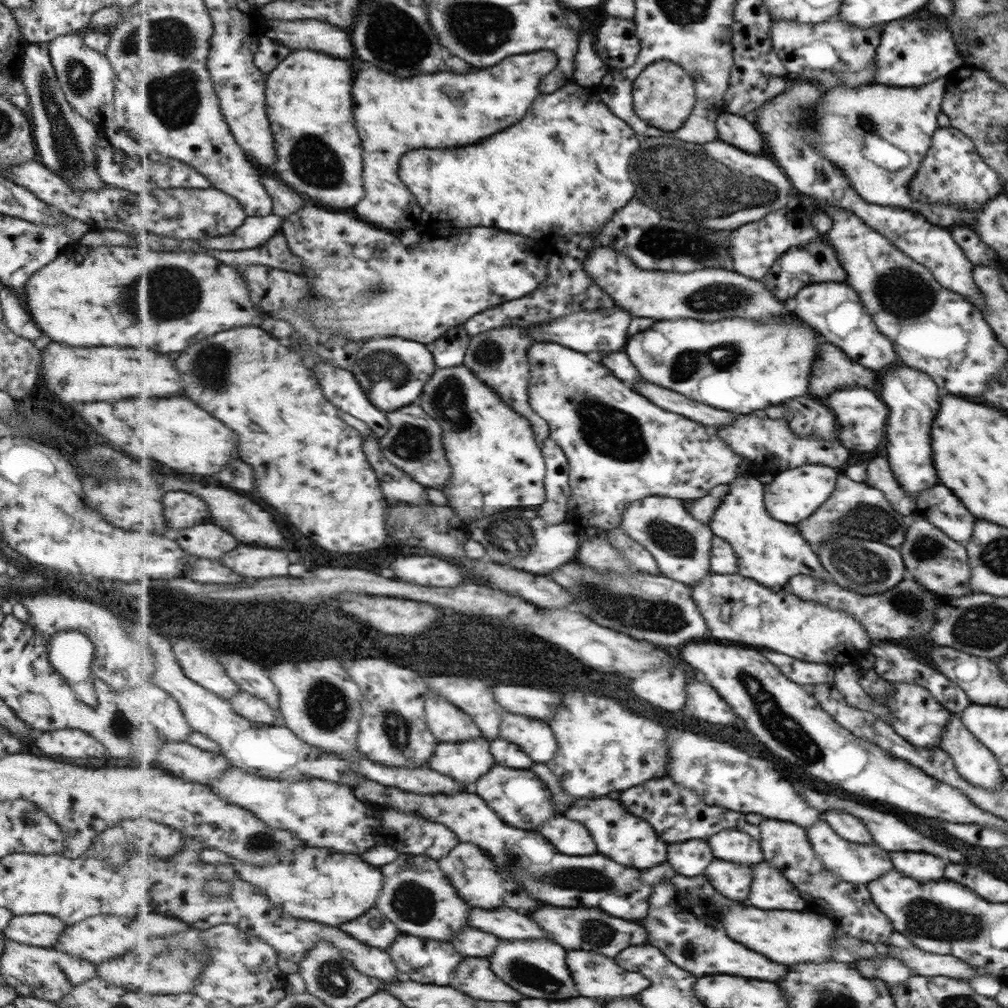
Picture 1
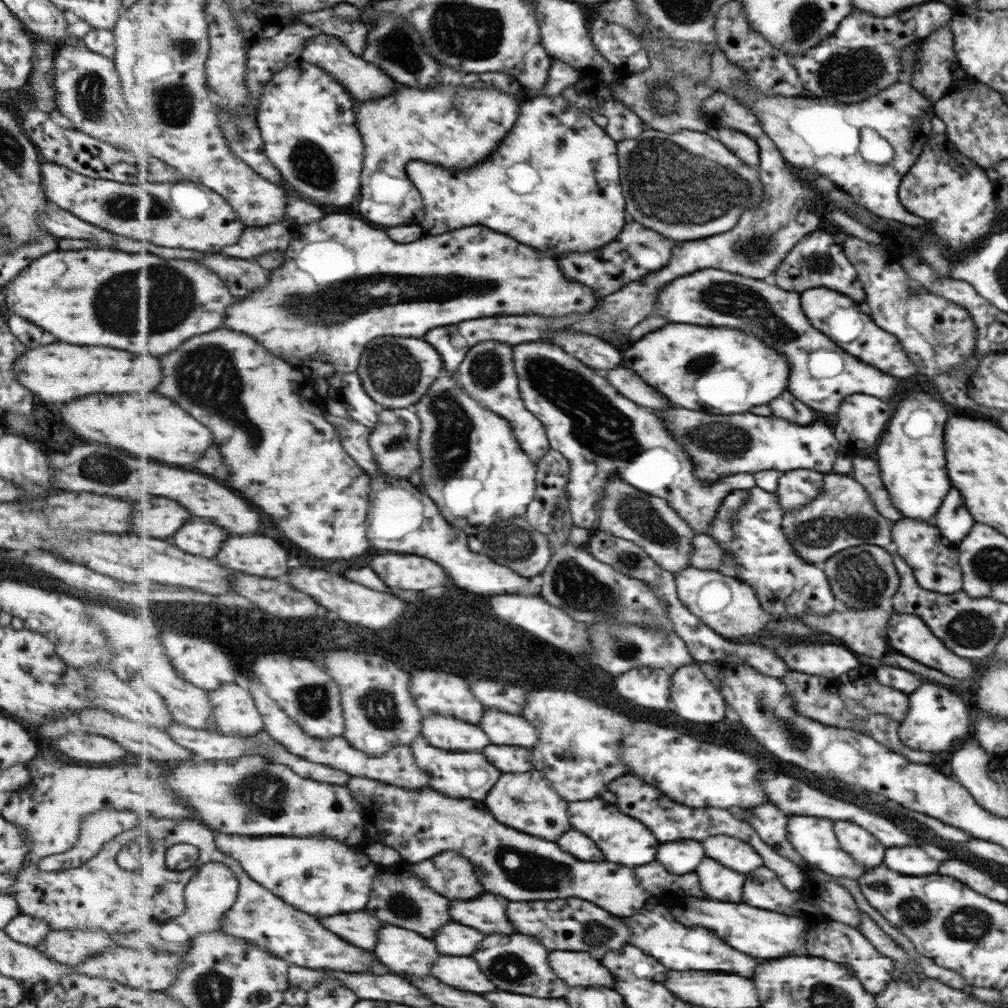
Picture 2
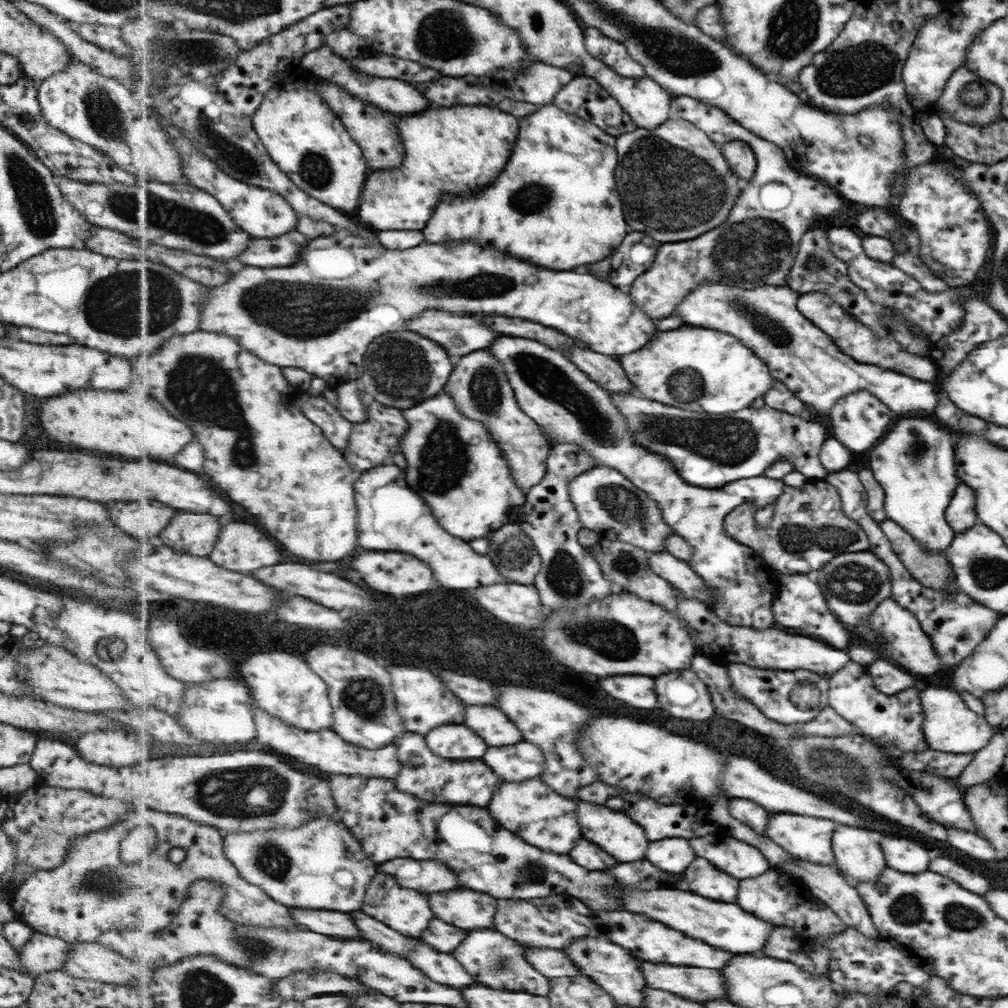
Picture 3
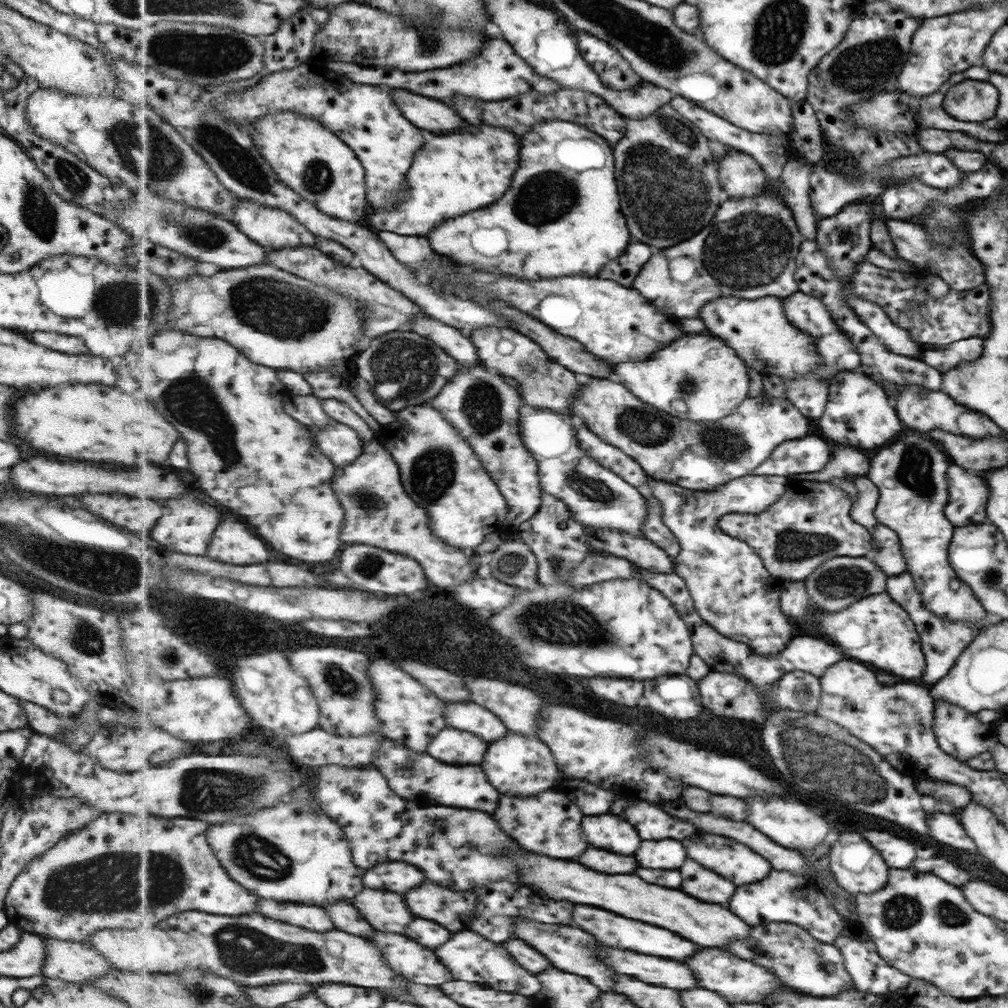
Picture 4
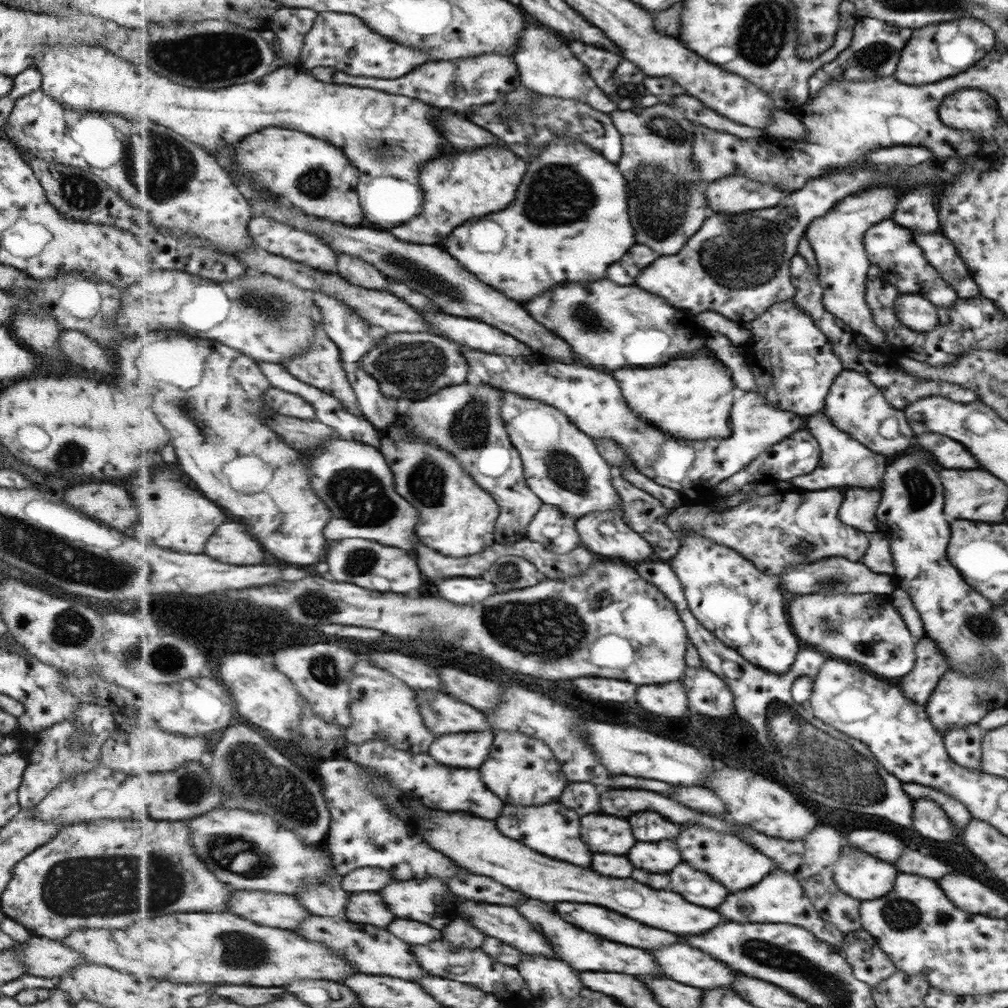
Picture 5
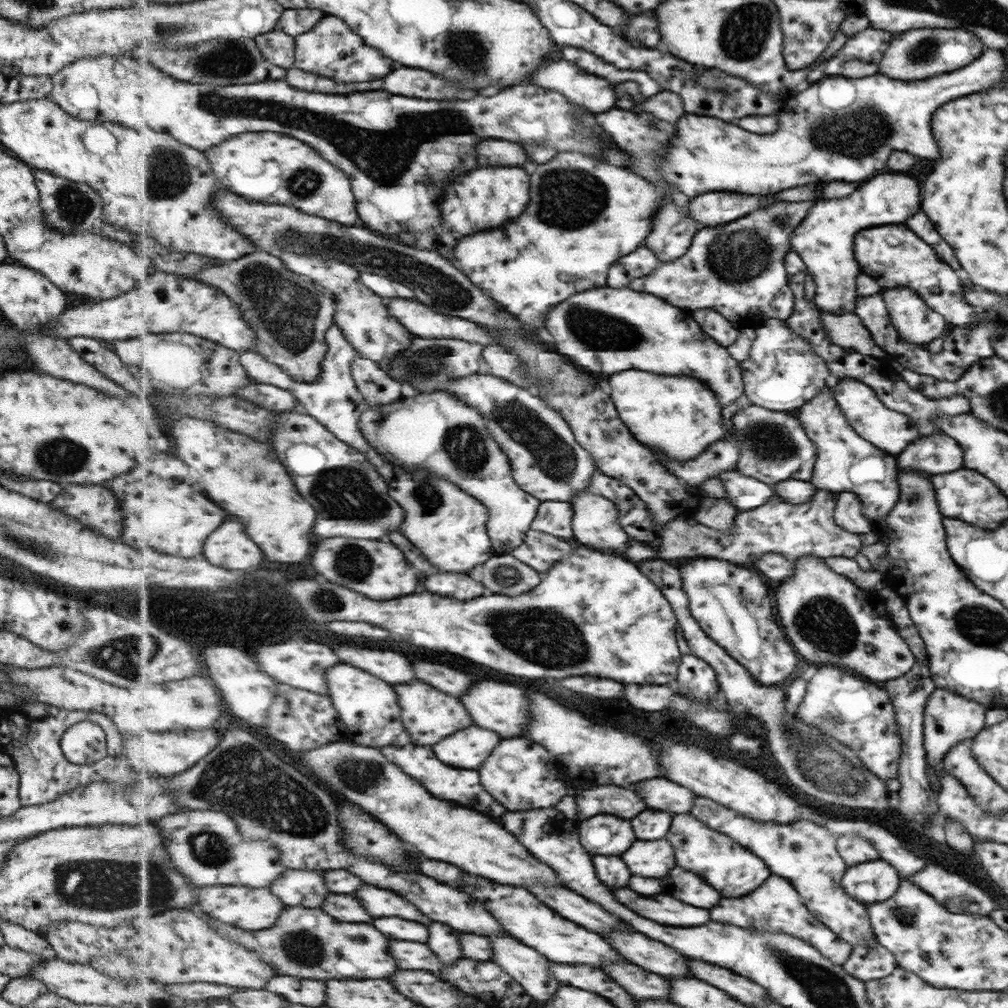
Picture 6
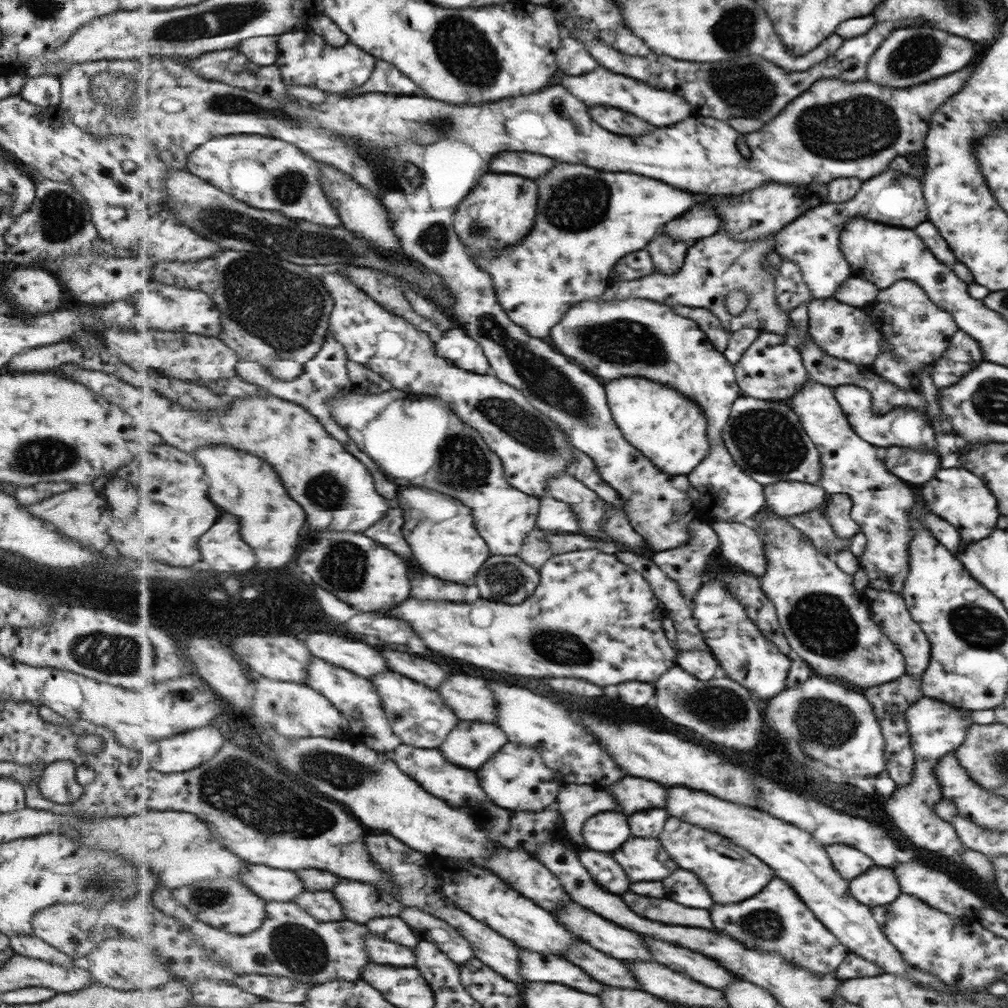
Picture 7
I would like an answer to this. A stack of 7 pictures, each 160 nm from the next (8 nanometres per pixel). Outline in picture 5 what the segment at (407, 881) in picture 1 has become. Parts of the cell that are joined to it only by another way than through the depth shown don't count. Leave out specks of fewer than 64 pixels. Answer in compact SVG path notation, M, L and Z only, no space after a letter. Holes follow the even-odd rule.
M365 892L365 894L351 894L347 904L347 918L349 921L361 922L361 924L373 924L379 928L387 929L391 922L398 918L387 908L381 894Z

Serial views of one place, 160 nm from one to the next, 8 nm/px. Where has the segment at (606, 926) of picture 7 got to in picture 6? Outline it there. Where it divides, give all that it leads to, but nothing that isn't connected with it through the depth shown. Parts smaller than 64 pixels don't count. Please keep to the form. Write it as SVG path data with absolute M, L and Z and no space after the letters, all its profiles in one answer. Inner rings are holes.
M611 932L602 934L619 948L620 955L627 958L630 963L635 963L645 970L655 972L663 977L687 977L691 976L687 958L679 954L675 948L651 940L645 934L639 932Z

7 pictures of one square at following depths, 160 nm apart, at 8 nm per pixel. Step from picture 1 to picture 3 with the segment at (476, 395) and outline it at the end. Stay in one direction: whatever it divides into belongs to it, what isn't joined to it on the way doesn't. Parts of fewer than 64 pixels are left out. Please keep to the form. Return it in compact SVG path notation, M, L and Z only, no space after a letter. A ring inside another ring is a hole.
M450 393L439 394L437 398L431 398L404 413L410 421L410 430L401 442L407 462L407 484L430 504L439 524L447 532L469 542L488 537L505 525L518 521L527 504L527 493L518 487L505 452L502 452L502 447L494 440L494 436L490 435L490 428L486 424L471 420L460 412L457 401Z

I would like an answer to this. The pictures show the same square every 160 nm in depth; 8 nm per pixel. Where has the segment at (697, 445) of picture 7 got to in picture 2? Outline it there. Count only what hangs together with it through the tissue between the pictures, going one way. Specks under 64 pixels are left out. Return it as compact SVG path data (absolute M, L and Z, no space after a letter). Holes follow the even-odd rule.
M667 324L665 328L651 331L636 342L631 343L630 346L624 347L622 350L622 357L623 366L634 369L636 373L639 373L639 376L643 377L643 380L647 381L647 384L655 387L659 392L662 392L667 396L674 406L695 411L705 411L708 414L733 415L747 413L753 406L763 406L763 404L769 406L772 400L779 398L790 388L791 365L790 360L788 360L785 353L779 352L777 348L767 344L761 337L751 336L750 333L737 328L705 328L705 326L697 326L697 324Z

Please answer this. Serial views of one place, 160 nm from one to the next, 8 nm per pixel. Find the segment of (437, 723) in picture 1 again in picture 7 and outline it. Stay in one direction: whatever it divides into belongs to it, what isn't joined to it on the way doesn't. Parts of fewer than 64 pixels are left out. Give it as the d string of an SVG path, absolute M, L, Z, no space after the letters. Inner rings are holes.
M462 721L443 743L443 754L453 764L477 770L487 764L510 740L495 723Z

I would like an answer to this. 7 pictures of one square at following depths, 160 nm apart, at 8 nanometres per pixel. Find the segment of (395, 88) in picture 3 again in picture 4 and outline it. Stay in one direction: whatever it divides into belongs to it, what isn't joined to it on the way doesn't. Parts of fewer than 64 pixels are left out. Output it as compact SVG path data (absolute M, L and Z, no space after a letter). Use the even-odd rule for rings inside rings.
M391 90L391 92L399 108L403 108L403 114L419 128L439 134L451 134L467 126L467 122L451 106L441 104L439 100L413 94L409 90Z

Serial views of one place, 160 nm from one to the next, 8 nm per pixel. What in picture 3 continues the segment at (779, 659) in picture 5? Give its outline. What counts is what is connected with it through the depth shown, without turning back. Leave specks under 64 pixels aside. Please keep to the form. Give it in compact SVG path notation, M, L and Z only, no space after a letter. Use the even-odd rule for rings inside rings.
M507 335L495 339L489 348L491 352L495 352L494 357L502 361L506 372L509 373L510 383L514 387L514 393L523 411L538 421L543 432L553 440L553 444L579 444L584 451L596 458L598 464L596 468L608 466L620 470L633 484L658 501L667 524L670 524L679 536L689 540L694 548L694 555L688 563L692 570L704 578L704 581L714 590L716 603L715 608L711 610L714 610L717 616L731 626L753 628L757 631L779 628L775 622L773 608L774 598L779 588L776 574L754 548L735 540L724 526L726 516L742 504L752 502L757 511L768 504L776 503L784 493L786 485L783 479L777 480L761 475L751 479L737 480L718 489L701 488L699 485L689 484L666 456L653 454L634 439L634 432L628 427L625 415L614 404L613 392L603 388L598 381L583 372L583 369L579 368L565 353L538 340Z

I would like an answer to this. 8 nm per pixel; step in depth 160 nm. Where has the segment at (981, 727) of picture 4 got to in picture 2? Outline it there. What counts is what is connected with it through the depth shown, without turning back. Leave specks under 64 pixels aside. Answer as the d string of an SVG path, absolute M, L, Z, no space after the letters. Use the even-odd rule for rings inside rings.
M925 682L913 692L910 692L908 696L909 710L906 712L906 718L895 727L895 733L898 739L906 747L909 747L911 750L941 754L941 750L947 750L947 748L955 746L957 740L959 740L959 744L967 740L967 736L969 736L969 710L967 710L967 706L961 702L959 696L951 694L949 690L945 690L942 685L936 684L935 682Z

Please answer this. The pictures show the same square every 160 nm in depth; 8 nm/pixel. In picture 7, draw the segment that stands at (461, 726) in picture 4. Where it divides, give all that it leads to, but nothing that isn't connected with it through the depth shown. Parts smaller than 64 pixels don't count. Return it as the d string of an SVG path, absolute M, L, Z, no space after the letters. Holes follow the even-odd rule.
M394 671L377 674L371 677L371 681L377 685L379 697L383 700L383 709L387 712L387 720L404 744L417 748L439 748L461 722L451 706L443 701L443 696L437 689Z

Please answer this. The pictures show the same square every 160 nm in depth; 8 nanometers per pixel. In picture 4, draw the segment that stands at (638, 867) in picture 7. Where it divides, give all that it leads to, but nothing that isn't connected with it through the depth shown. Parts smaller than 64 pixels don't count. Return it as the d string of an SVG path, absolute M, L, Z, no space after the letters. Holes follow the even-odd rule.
M677 840L663 842L643 842L643 848L637 852L639 864L643 868L659 868L659 870L677 870L687 860L687 850Z

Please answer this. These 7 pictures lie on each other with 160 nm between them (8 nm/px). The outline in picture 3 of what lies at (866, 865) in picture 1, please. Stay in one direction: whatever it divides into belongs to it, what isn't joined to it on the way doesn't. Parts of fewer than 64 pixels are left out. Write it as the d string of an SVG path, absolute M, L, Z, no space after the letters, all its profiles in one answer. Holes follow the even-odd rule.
M771 813L766 836L790 853L794 858L824 865L835 865L835 856L831 845L833 822L823 818L813 818L802 814Z

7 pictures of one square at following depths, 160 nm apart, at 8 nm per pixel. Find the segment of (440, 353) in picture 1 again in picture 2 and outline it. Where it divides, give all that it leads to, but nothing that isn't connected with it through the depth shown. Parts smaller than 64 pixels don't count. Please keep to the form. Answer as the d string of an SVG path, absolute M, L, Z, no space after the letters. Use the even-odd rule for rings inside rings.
M717 92L702 104L702 113L710 120L712 128L733 128L733 130L749 134L749 137L753 138L761 149L760 167L747 165L747 162L743 162L742 158L727 148L723 142L715 136L711 138L705 132L686 130L669 134L653 130L645 124L646 129L641 133L641 136L618 142L619 161L622 166L622 187L626 190L628 218L639 221L647 228L655 228L657 232L661 232L665 236L671 236L671 240L695 240L695 242L683 242L679 248L674 248L673 259L667 268L663 268L657 274L647 274L643 280L630 282L619 292L603 298L600 305L588 314L565 316L565 318L497 315L433 328L424 336L424 339L438 348L445 361L445 370L449 374L456 372L471 348L488 340L517 346L541 340L549 340L550 342L550 334L555 331L575 331L597 335L607 342L618 342L623 335L631 332L631 328L635 328L639 322L643 322L645 318L649 318L651 314L655 313L659 293L670 282L683 278L687 274L705 270L705 268L717 268L724 272L759 280L772 279L774 273L778 271L779 265L796 247L796 244L807 234L817 229L815 226L817 220L815 218L807 220L807 216L803 216L803 210L811 204L823 206L825 200L819 196L815 187L812 187L797 174L793 174L789 166L785 166L788 162L785 162L785 158L775 142L763 131L758 116L749 107L728 94Z

